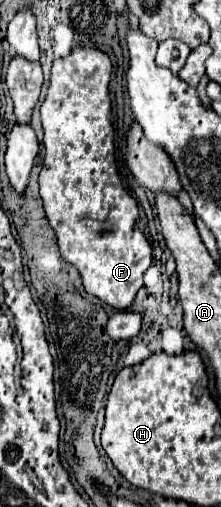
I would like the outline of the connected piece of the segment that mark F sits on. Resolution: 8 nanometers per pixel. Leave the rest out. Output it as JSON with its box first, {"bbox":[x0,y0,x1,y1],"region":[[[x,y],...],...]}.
{"bbox":[40,47,152,309],"region":[[[74,47],[72,53],[68,57],[62,59],[54,59],[52,65],[52,79],[50,79],[50,87],[42,105],[42,127],[44,127],[44,161],[42,161],[42,171],[40,171],[40,197],[44,203],[44,211],[46,217],[52,225],[52,229],[56,231],[58,237],[58,247],[62,257],[72,263],[84,281],[84,289],[90,295],[96,295],[98,299],[102,299],[104,303],[112,305],[114,309],[126,309],[130,307],[130,303],[134,301],[136,291],[142,287],[142,275],[144,271],[152,264],[152,246],[140,227],[137,226],[139,221],[138,206],[135,198],[128,195],[128,191],[122,187],[122,181],[118,177],[118,169],[116,169],[116,155],[114,155],[114,125],[112,125],[112,101],[110,101],[110,75],[112,75],[112,61],[110,57],[102,51],[102,49],[94,49],[94,47]]]}

